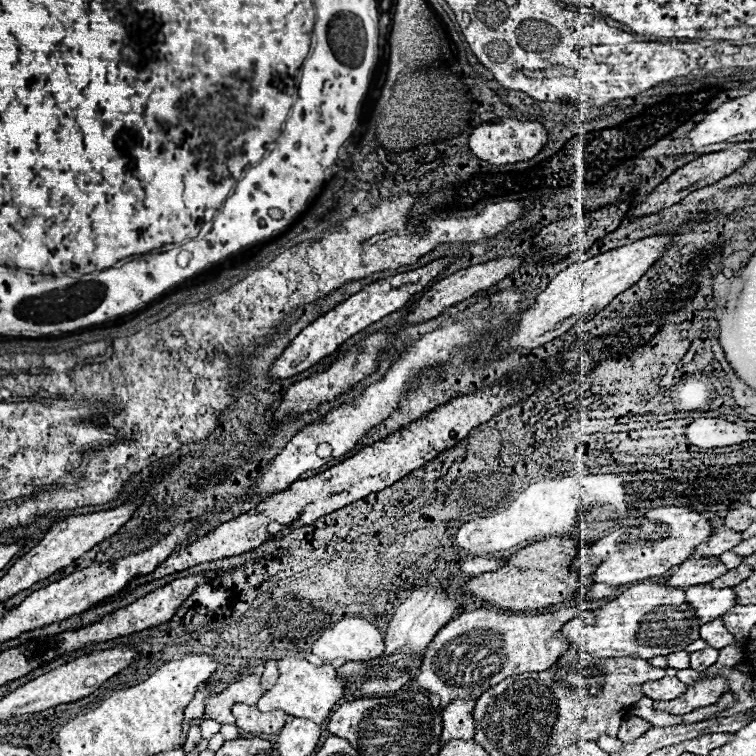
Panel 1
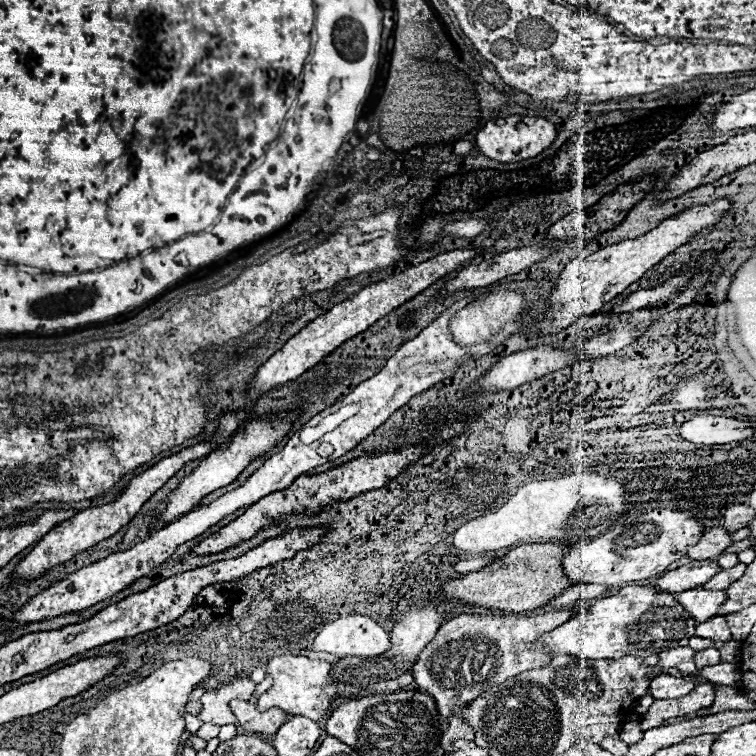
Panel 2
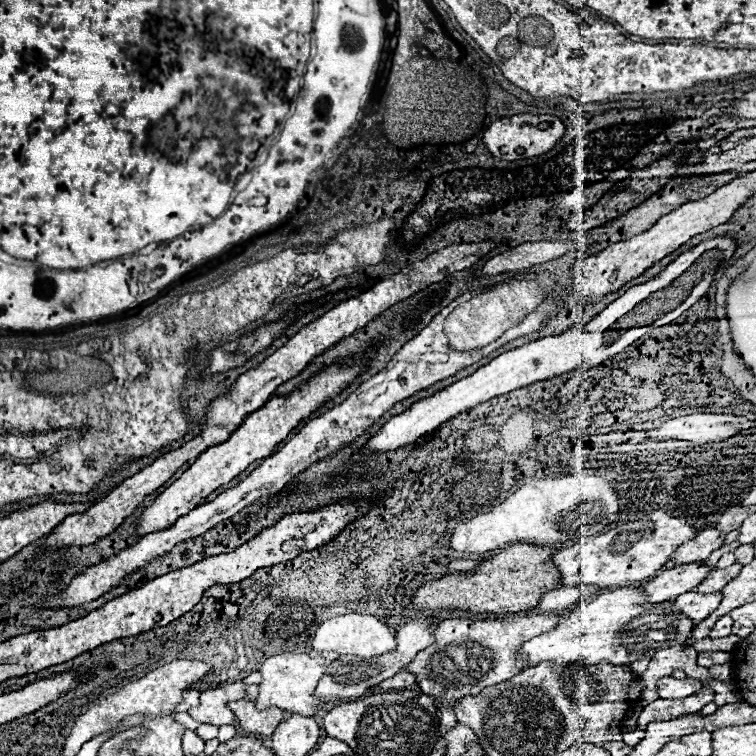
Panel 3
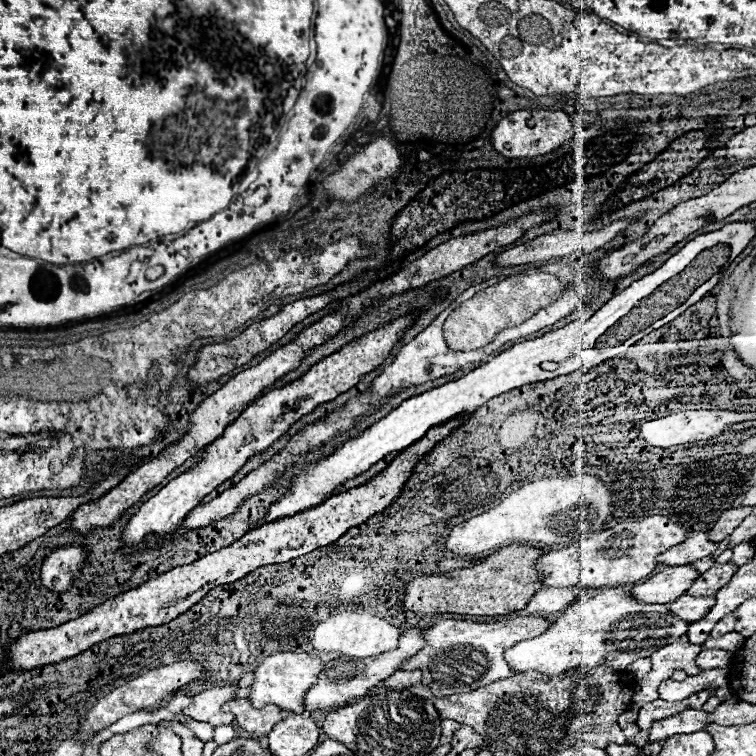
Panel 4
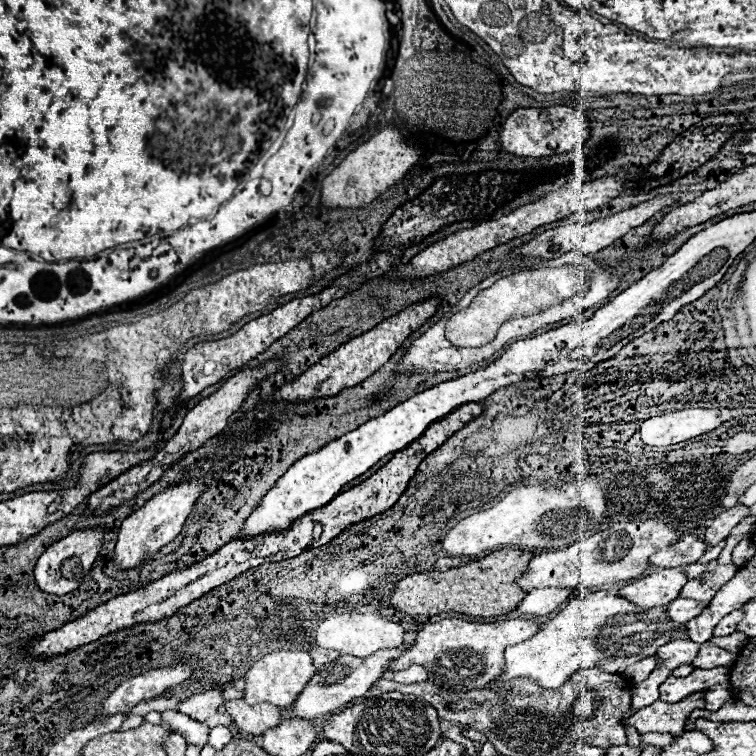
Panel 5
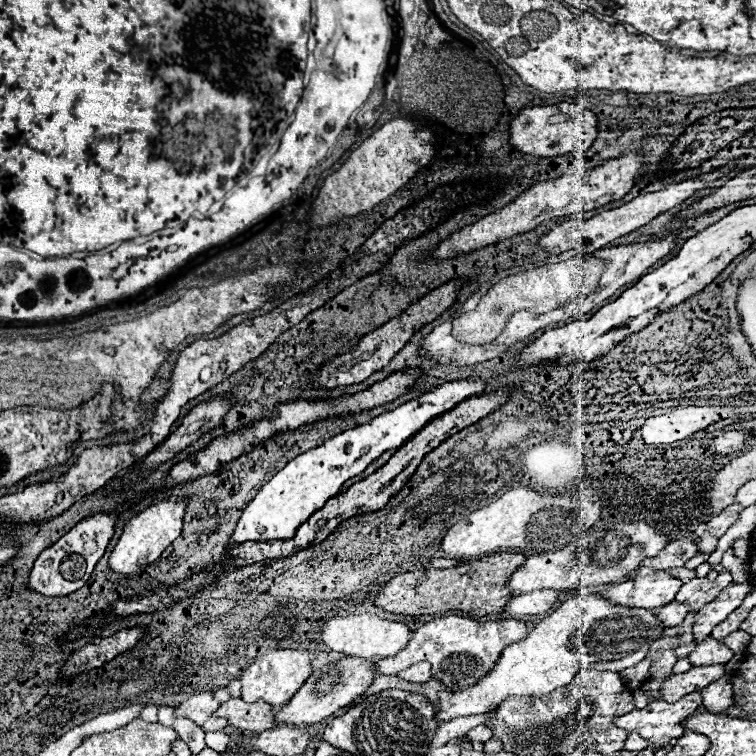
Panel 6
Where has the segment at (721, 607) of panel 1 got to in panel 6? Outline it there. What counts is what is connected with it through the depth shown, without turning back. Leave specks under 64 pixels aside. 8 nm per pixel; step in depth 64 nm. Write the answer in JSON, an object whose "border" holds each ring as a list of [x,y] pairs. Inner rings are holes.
{"border":[[[674,600],[668,606],[664,606],[656,618],[660,618],[664,628],[672,628],[672,626],[678,626],[686,618],[688,612],[690,612],[690,608],[686,604],[680,604]]]}

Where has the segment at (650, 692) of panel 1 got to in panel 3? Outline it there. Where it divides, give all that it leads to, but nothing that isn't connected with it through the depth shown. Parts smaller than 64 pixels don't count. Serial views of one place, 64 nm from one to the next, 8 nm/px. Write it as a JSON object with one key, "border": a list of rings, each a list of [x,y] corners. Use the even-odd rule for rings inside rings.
{"border":[[[666,676],[658,682],[658,694],[664,700],[680,700],[686,698],[688,694],[696,694],[696,690],[702,690],[704,684],[696,678],[686,678],[686,680],[676,680],[672,676]]]}

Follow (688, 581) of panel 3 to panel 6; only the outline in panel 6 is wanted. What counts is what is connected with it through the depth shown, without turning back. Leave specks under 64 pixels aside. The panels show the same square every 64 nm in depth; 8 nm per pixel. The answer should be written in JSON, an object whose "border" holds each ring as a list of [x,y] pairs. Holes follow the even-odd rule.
{"border":[[[650,572],[644,576],[632,576],[602,592],[612,604],[654,610],[670,604],[680,590],[680,580],[672,578],[668,572]]]}

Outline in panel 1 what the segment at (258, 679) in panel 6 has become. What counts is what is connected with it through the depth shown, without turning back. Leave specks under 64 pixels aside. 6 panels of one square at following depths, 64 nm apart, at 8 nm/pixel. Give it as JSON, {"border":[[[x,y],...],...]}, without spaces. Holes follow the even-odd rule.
{"border":[[[282,658],[278,664],[278,682],[258,700],[258,710],[284,710],[294,718],[308,718],[322,724],[334,704],[342,698],[342,682],[336,678],[336,670],[330,664],[314,666],[304,658]]]}

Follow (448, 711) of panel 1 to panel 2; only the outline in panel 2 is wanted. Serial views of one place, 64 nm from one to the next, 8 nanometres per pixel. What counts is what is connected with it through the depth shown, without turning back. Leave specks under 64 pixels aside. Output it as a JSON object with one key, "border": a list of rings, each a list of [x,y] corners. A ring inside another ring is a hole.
{"border":[[[454,708],[454,714],[452,714],[452,718],[450,718],[450,722],[448,722],[448,730],[444,732],[444,736],[442,736],[442,740],[440,740],[446,752],[452,750],[452,744],[454,744],[458,738],[474,740],[474,730],[472,730],[466,722],[462,722],[458,714],[460,714],[460,708]]]}

